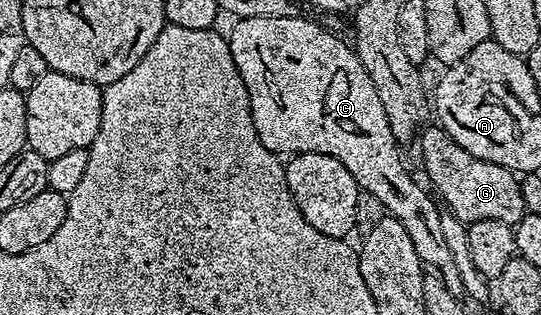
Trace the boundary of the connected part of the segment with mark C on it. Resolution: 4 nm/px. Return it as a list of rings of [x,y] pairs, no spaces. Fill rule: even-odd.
[[[305,16],[271,18],[269,22],[265,18],[239,18],[233,23],[230,34],[228,33],[232,60],[236,60],[236,72],[240,72],[244,88],[248,88],[252,124],[256,124],[256,136],[260,136],[260,144],[279,156],[316,152],[340,160],[340,164],[344,164],[344,168],[352,172],[352,180],[356,180],[359,190],[372,192],[372,196],[376,196],[380,204],[384,204],[387,215],[404,224],[423,267],[430,269],[431,266],[434,269],[431,271],[442,279],[444,288],[448,288],[452,296],[465,299],[464,283],[460,281],[456,260],[452,260],[452,252],[440,225],[443,211],[439,203],[432,197],[429,189],[421,190],[417,180],[406,171],[402,154],[398,151],[401,150],[400,143],[392,136],[392,128],[388,128],[384,104],[380,104],[380,96],[376,96],[376,88],[368,72],[364,72],[364,64],[360,64],[357,54],[347,43],[345,46],[334,35],[333,29],[327,28],[321,21],[318,22]],[[265,26],[274,29],[270,34],[270,42],[250,42],[250,30],[262,30]]]

